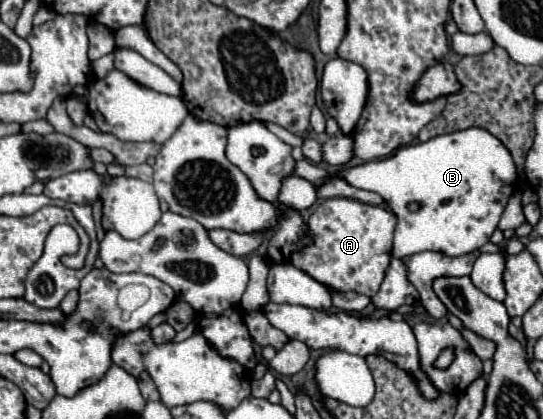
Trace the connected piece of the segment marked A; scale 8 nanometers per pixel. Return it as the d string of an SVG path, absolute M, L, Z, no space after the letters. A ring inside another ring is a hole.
M344 197L326 199L310 215L306 227L310 241L290 255L290 265L332 291L356 291L368 297L376 295L392 259L390 251L396 215L390 209Z

